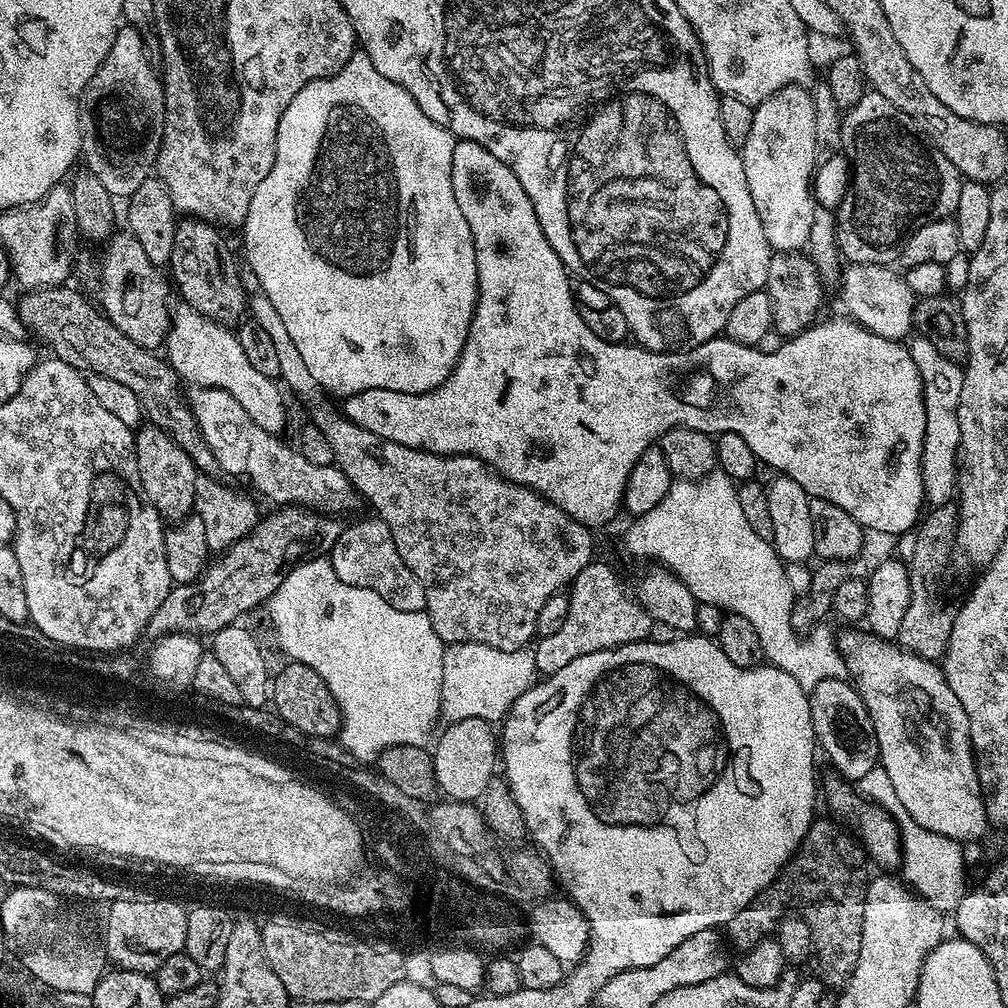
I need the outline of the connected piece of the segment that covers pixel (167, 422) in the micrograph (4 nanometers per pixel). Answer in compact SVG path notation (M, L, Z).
M68 287L25 291L24 297L18 300L20 321L24 323L25 329L31 335L33 332L52 351L49 353L55 359L64 360L85 374L114 378L114 382L122 382L122 386L134 390L147 423L170 434L170 438L174 438L174 442L178 442L178 446L190 454L194 466L201 473L215 473L217 467L214 454L200 433L195 411L190 407L182 388L180 392L180 375L163 355L130 342L130 338L126 338L118 326L111 324L93 301L91 304L82 293Z

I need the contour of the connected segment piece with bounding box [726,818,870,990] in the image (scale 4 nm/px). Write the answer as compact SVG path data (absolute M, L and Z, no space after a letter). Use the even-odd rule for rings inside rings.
M813 819L795 854L788 859L788 865L779 872L773 884L763 888L750 903L738 910L738 914L734 914L734 918L730 918L726 940L737 948L737 953L749 952L784 919L789 911L788 904L793 904L795 915L802 917L812 931L814 960L820 963L819 979L825 989L840 990L857 965L863 902L870 872L864 869L866 853L855 835L835 819L827 819Z

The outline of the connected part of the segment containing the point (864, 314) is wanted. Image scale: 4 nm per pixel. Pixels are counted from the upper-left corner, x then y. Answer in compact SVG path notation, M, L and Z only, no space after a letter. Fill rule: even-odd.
M849 263L843 269L838 287L851 319L882 338L903 341L904 335L913 331L912 319L918 297L911 292L905 277L894 269L886 264Z

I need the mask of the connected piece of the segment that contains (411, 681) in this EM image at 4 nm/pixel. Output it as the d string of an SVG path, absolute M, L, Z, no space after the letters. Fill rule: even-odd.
M317 558L314 560L306 560L291 568L284 575L284 580L278 586L278 590L274 590L274 594L266 601L266 609L268 608L268 620L272 623L272 632L276 635L276 644L282 651L288 655L289 661L297 664L305 664L310 666L318 674L318 678L322 678L322 682L326 682L326 686L330 690L330 694L336 700L336 705L340 711L340 727L338 729L338 741L341 746L353 755L356 762L368 760L375 761L383 748L390 746L398 746L399 744L419 744L425 743L424 739L432 732L436 720L440 716L440 695L442 694L442 658L444 657L444 649L446 647L444 641L438 638L438 634L434 630L434 626L430 622L427 611L407 612L406 610L394 610L394 606L390 606L390 602L386 602L386 598L382 598L382 594L378 594L369 588L362 586L350 586L346 582L342 582L338 578L338 574L334 574L334 566L331 559Z

